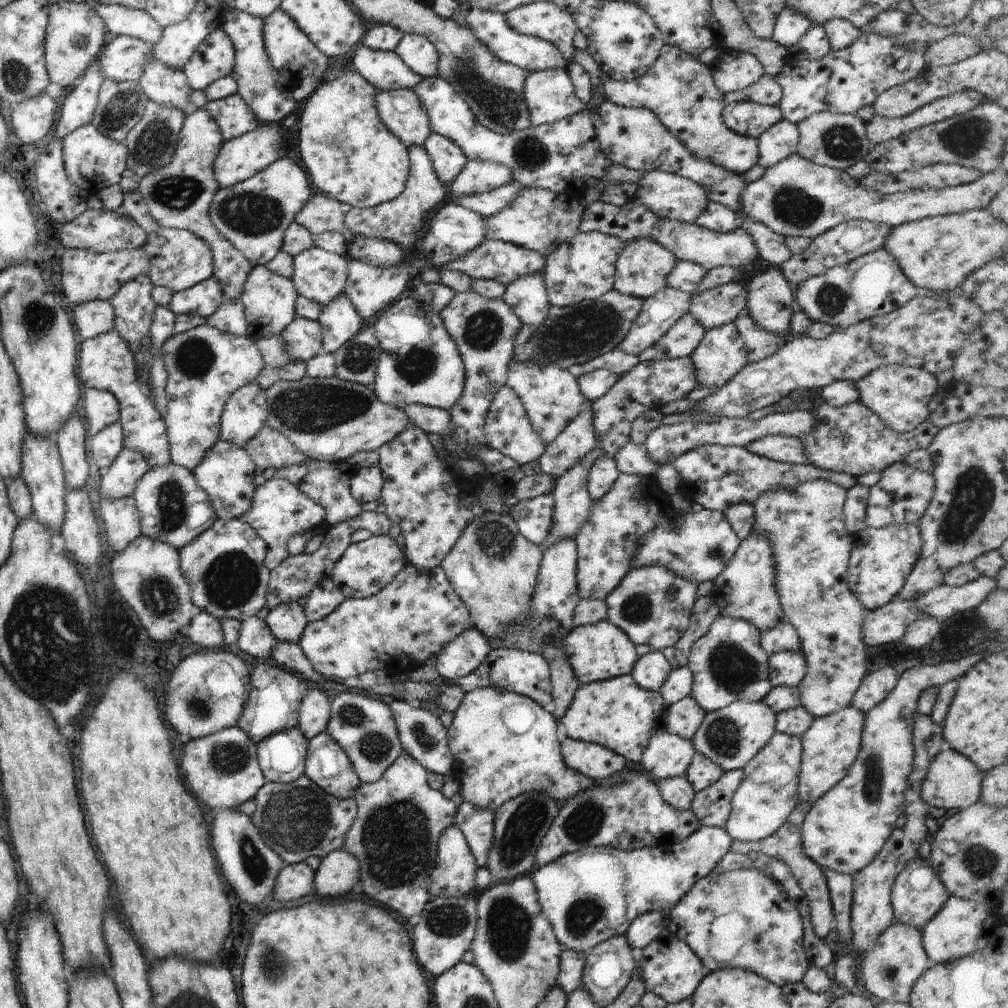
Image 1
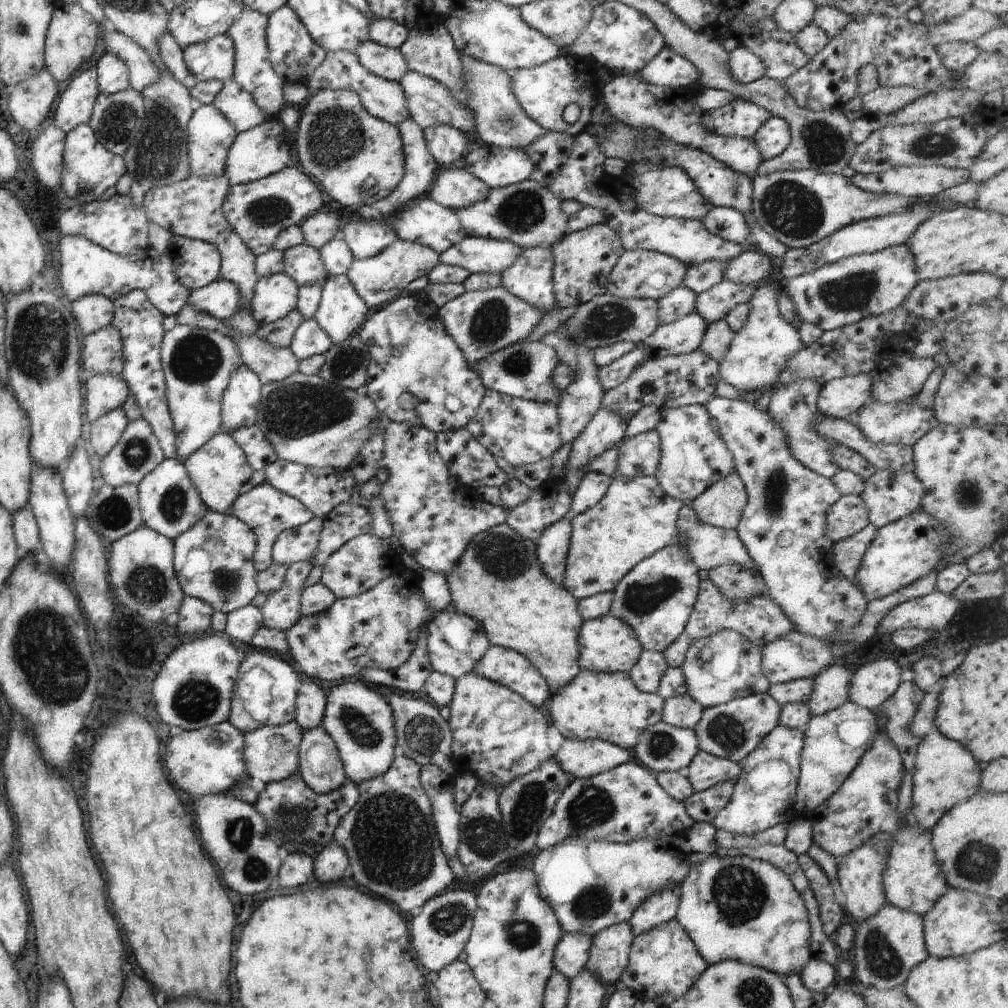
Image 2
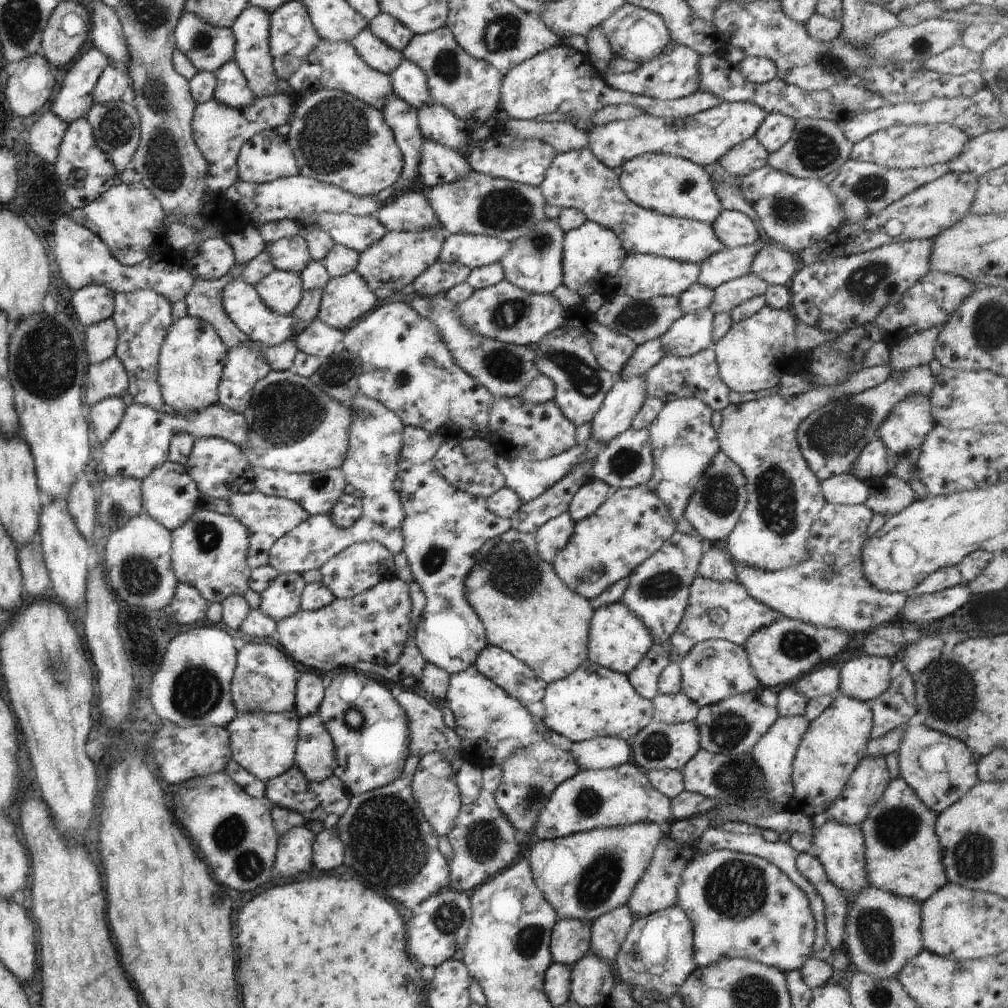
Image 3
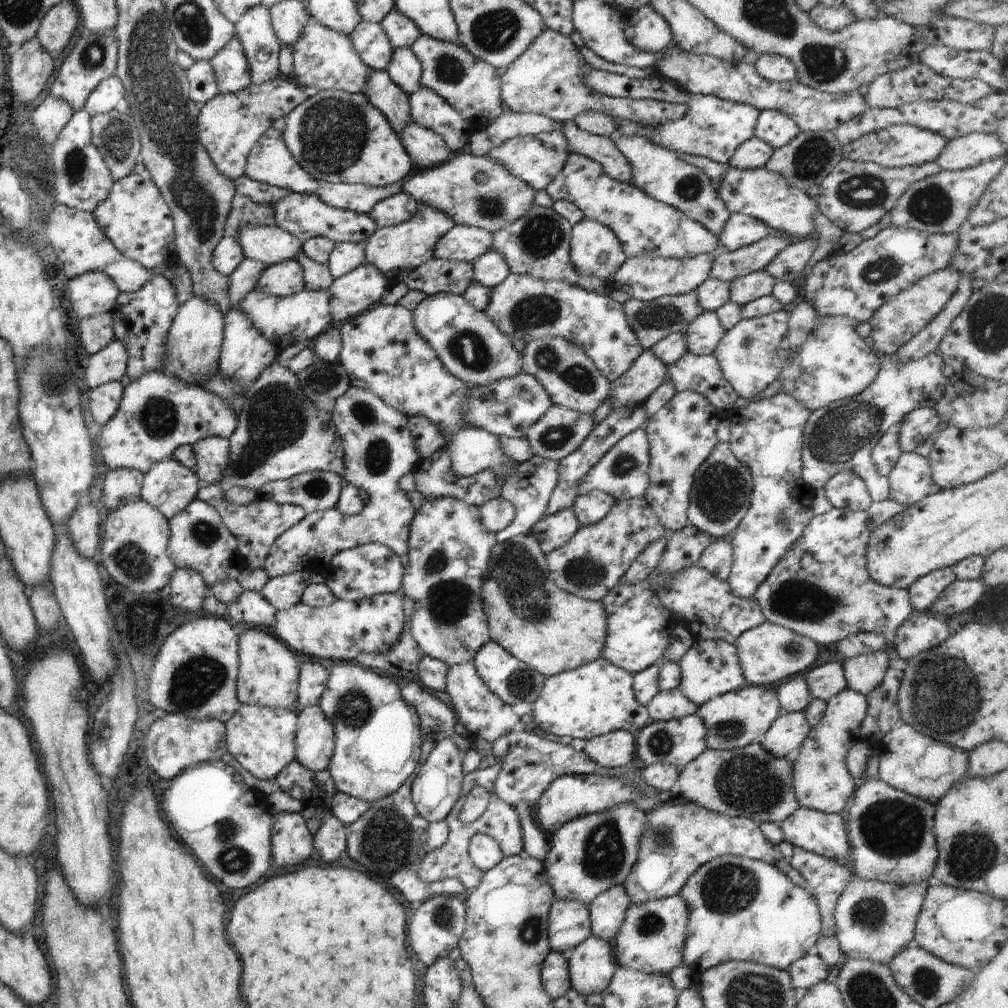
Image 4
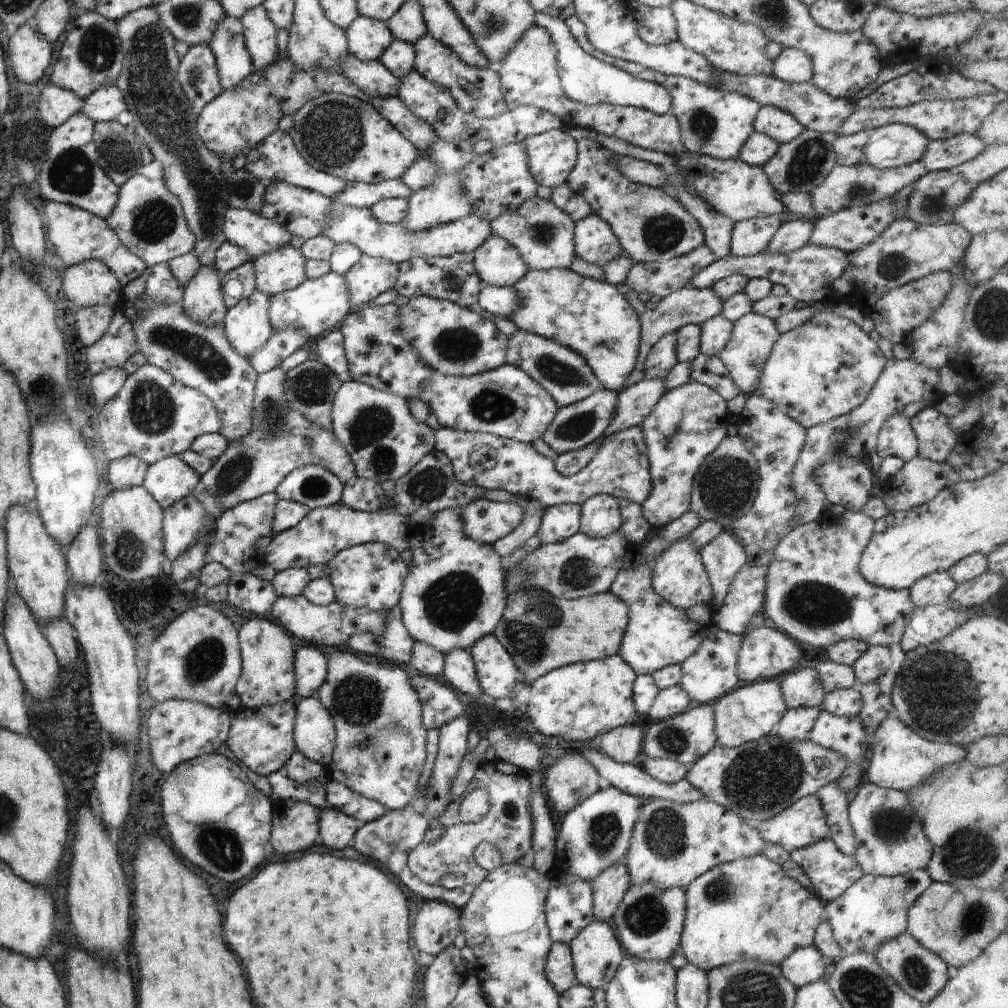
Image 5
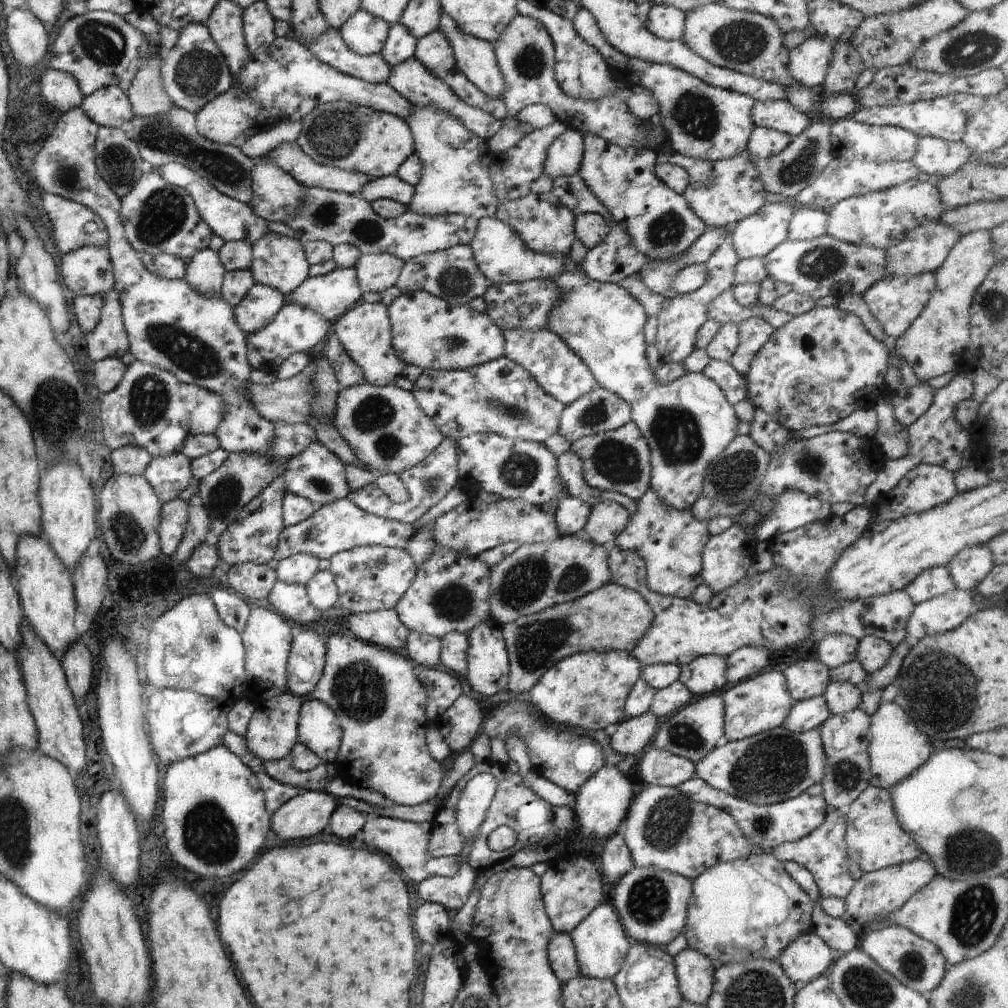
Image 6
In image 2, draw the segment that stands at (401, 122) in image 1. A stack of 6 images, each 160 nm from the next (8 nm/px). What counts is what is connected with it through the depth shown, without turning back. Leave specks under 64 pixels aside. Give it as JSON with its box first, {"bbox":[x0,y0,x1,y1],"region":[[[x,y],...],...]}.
{"bbox":[303,52,410,126],"region":[[[326,52],[321,64],[318,64],[317,68],[313,69],[311,74],[308,74],[303,84],[311,94],[319,89],[347,89],[353,91],[361,101],[363,108],[371,116],[388,122],[393,126],[410,118],[401,85],[398,82],[388,81],[375,76],[373,73],[367,72],[359,64],[357,57],[352,52]]]}

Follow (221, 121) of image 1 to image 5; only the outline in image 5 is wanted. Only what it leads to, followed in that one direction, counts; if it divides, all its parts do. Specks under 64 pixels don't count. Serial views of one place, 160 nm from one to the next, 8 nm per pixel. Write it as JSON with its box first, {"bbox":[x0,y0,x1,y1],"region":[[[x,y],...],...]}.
{"bbox":[208,16,255,90],"region":[[[226,16],[216,26],[208,42],[216,62],[220,87],[225,90],[237,86],[246,76],[255,72],[245,48],[242,30],[240,19]]]}

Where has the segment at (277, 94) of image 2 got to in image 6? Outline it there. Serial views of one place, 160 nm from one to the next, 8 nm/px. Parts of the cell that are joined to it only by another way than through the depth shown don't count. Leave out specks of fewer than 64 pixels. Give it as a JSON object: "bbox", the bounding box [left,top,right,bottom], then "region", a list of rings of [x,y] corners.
{"bbox":[241,1,276,54],"region":[[[262,1],[243,9],[241,21],[244,44],[250,54],[276,38],[273,35],[275,21]]]}

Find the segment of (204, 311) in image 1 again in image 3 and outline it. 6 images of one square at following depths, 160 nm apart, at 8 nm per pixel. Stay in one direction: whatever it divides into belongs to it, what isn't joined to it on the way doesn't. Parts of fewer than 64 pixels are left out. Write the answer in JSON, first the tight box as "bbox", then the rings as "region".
{"bbox":[220,279,305,346],"region":[[[231,279],[220,289],[220,303],[223,312],[252,341],[259,341],[265,346],[273,346],[288,338],[294,340],[294,336],[305,328],[295,323],[290,314],[280,315],[269,310],[257,296],[254,285],[245,284],[241,279]]]}

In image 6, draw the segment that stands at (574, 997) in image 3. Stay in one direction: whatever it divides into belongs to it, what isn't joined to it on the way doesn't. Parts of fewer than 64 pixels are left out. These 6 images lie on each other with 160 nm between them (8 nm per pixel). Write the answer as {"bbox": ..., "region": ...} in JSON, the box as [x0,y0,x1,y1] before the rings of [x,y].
{"bbox":[568,901,631,980],"region":[[[604,901],[597,908],[593,908],[571,932],[568,933],[573,944],[578,975],[604,980],[613,979],[613,976],[621,969],[629,951],[631,940],[625,935],[619,918],[609,901]]]}

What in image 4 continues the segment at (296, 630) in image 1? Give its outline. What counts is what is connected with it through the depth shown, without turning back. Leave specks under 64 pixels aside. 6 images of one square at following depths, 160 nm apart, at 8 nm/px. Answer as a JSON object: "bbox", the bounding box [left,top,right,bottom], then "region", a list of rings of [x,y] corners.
{"bbox":[259,572,304,611],"region":[[[293,572],[267,580],[259,594],[275,608],[275,611],[279,611],[298,604],[304,589],[302,574]]]}

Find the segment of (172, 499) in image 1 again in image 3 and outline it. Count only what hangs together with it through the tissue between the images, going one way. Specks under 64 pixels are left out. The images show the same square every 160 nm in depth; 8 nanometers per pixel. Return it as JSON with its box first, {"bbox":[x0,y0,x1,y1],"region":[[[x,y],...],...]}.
{"bbox":[140,461,201,532],"region":[[[165,461],[142,478],[140,485],[142,512],[171,532],[179,528],[201,502],[201,494],[191,477],[185,472],[183,465]]]}

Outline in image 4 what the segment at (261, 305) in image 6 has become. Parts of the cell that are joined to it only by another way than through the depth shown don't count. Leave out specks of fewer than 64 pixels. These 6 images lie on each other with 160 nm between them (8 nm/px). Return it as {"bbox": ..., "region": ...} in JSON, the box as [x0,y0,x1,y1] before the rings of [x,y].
{"bbox":[216,307,279,390],"region":[[[231,307],[225,312],[223,323],[222,344],[216,368],[221,372],[221,376],[229,376],[243,390],[247,390],[247,384],[253,382],[265,368],[274,363],[279,350],[265,336],[261,336],[255,324],[251,324],[251,320],[247,320],[245,314],[237,308]]]}

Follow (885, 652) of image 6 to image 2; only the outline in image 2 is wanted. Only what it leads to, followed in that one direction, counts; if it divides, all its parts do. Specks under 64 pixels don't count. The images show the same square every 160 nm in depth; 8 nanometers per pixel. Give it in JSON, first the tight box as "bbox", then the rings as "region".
{"bbox":[848,658,900,712],"region":[[[880,658],[852,672],[848,682],[848,700],[876,712],[878,706],[897,690],[900,668],[893,659]]]}

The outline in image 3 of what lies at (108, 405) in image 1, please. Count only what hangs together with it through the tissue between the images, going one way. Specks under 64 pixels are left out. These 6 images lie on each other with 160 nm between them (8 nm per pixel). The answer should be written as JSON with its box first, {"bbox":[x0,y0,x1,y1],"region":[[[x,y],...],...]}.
{"bbox":[85,354,128,406],"region":[[[113,354],[99,364],[89,365],[85,374],[85,402],[93,406],[100,400],[127,393],[128,378],[121,363]]]}

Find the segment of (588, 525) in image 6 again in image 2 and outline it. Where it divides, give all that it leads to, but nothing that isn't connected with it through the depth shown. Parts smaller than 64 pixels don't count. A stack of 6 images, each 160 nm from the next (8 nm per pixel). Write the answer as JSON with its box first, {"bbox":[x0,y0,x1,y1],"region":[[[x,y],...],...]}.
{"bbox":[570,472,612,515],"region":[[[585,472],[579,479],[577,488],[571,494],[570,515],[576,515],[597,504],[605,494],[611,479],[612,477],[602,475],[600,472]]]}

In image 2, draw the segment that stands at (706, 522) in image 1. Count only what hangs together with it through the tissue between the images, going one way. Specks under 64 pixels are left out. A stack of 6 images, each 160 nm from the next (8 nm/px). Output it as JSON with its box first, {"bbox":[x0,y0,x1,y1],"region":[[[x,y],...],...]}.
{"bbox":[674,505,756,572],"region":[[[682,505],[679,509],[675,526],[676,536],[681,536],[681,540],[677,541],[675,536],[674,543],[678,544],[697,570],[707,570],[709,572],[712,568],[722,564],[737,565],[749,570],[756,569],[743,543],[739,540],[736,530],[722,529],[721,527],[702,523],[691,510],[691,507],[687,505]]]}

